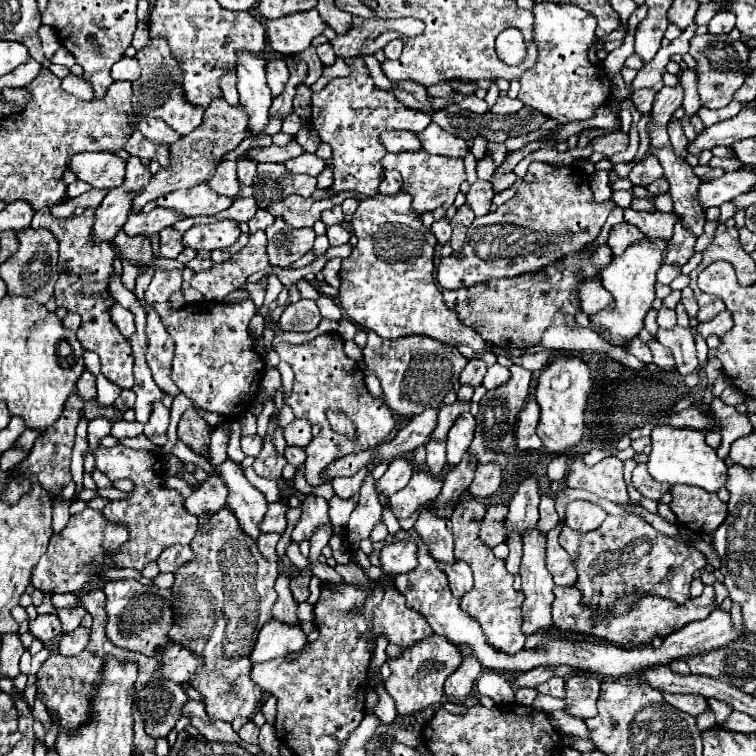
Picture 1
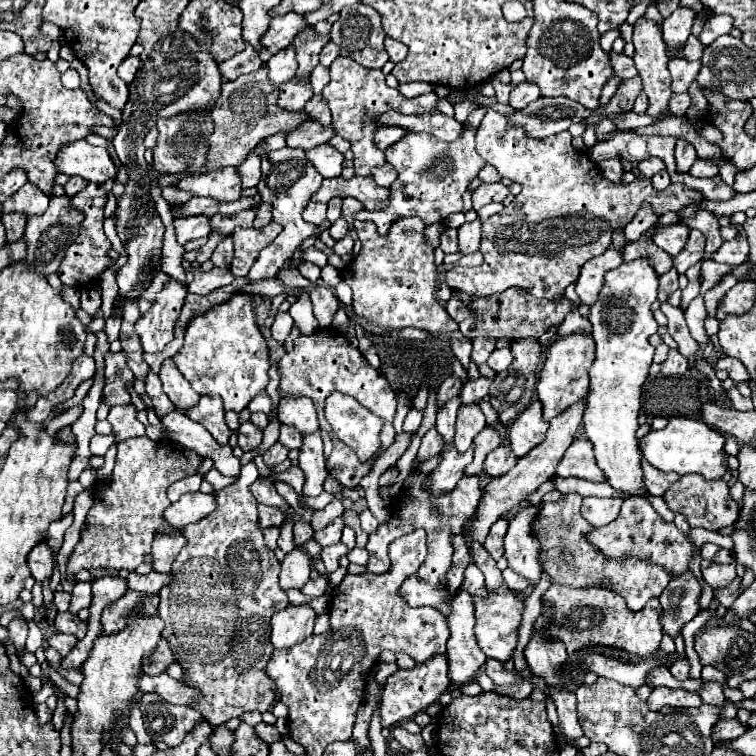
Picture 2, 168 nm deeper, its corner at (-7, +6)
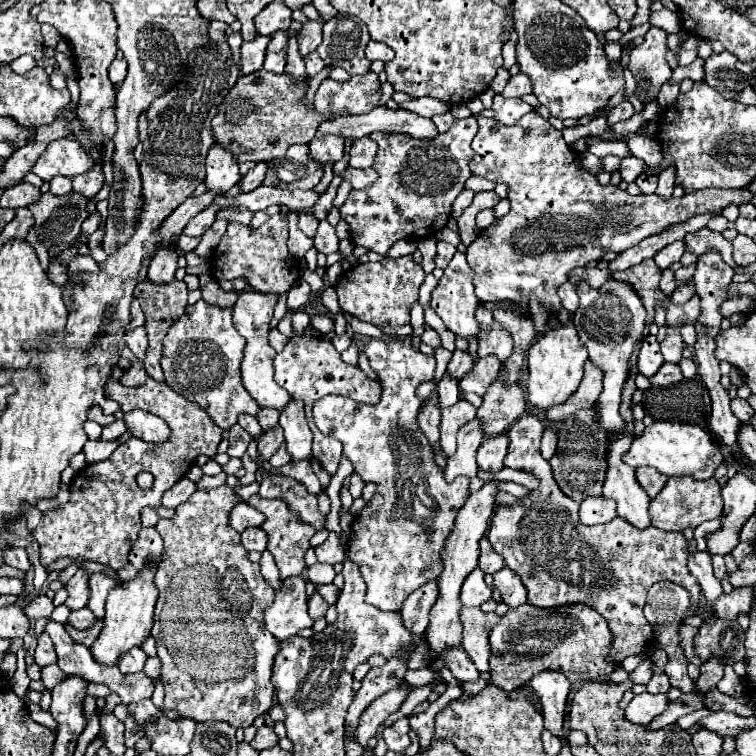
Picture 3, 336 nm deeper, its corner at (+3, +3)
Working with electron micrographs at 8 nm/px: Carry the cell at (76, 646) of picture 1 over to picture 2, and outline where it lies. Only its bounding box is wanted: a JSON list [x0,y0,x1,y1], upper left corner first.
[48,634,76,656]

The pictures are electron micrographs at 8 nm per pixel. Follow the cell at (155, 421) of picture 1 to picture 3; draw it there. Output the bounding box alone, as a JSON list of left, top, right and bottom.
[120,359,148,387]

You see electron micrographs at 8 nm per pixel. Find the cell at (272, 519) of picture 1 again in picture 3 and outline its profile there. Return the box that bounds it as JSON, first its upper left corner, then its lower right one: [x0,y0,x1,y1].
[230,501,264,533]

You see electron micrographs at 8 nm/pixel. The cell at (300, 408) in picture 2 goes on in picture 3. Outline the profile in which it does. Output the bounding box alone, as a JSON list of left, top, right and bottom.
[232,291,292,411]

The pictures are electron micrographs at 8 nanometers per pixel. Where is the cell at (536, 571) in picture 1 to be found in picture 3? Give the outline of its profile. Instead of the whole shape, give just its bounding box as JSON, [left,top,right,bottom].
[530,671,570,735]

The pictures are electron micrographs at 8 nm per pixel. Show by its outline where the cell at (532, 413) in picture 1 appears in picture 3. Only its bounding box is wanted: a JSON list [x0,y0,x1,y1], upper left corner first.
[488,413,700,663]

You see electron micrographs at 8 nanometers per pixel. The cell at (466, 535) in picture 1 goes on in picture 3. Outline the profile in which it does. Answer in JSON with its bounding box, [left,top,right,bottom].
[460,609,500,673]

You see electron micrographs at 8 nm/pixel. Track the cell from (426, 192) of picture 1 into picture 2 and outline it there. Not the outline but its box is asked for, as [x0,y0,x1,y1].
[354,124,486,236]

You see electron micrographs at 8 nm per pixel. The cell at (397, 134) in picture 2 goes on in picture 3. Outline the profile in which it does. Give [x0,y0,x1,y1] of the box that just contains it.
[348,135,376,169]

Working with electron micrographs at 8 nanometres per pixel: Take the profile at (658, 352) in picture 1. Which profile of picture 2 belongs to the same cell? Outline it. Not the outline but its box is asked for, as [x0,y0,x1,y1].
[662,350,688,376]

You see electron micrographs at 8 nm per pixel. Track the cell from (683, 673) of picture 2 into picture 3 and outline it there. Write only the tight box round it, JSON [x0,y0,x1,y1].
[648,673,670,693]

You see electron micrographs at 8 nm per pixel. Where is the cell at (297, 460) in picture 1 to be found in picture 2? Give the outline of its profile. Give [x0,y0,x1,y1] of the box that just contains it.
[280,424,302,450]

